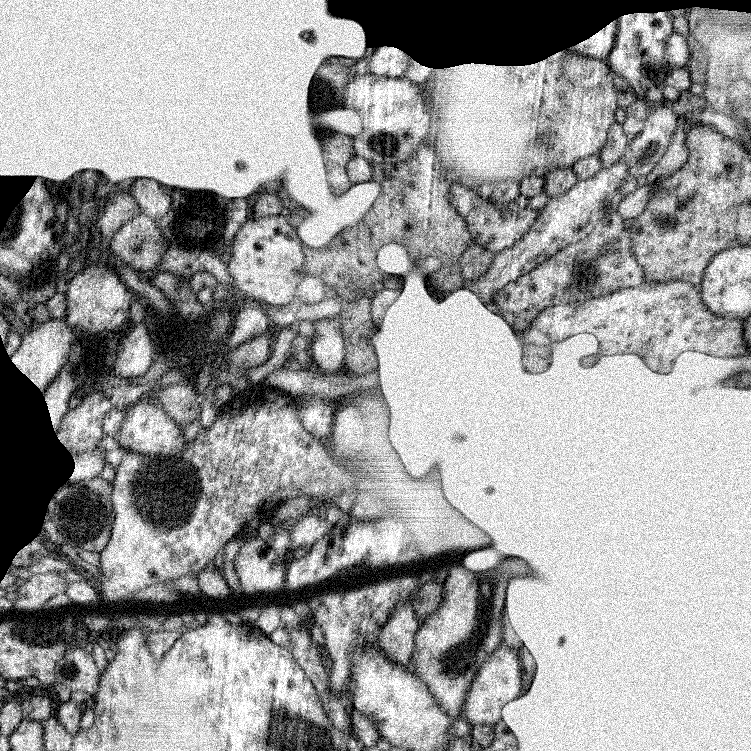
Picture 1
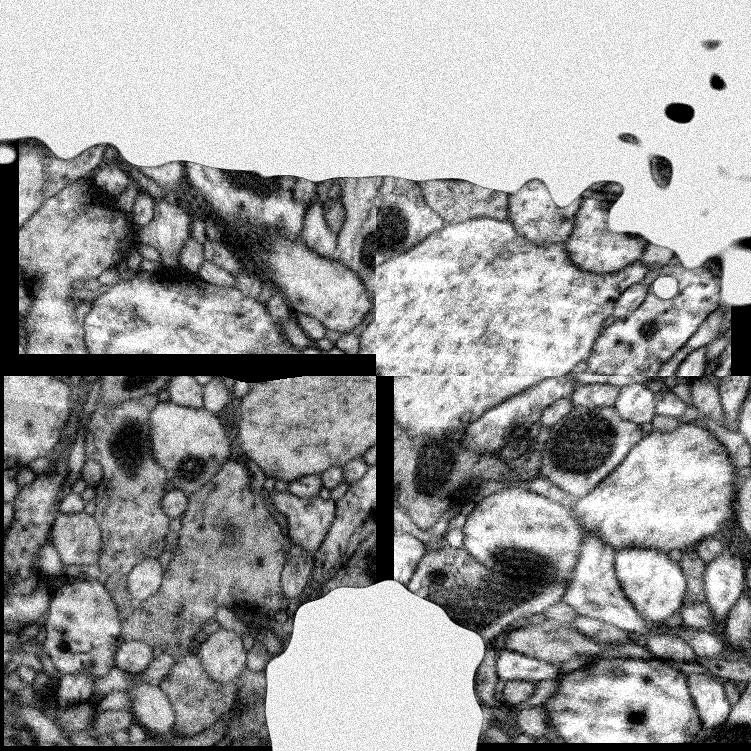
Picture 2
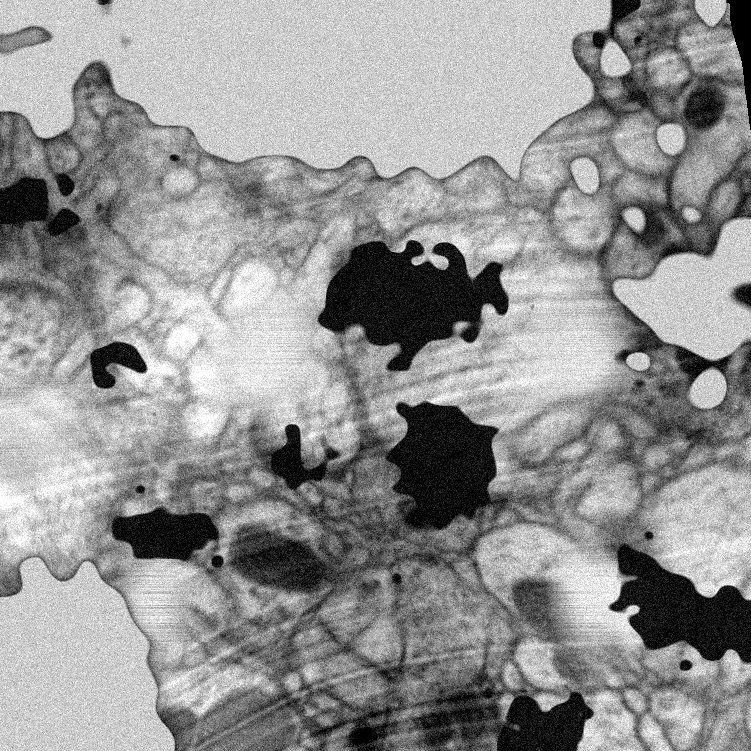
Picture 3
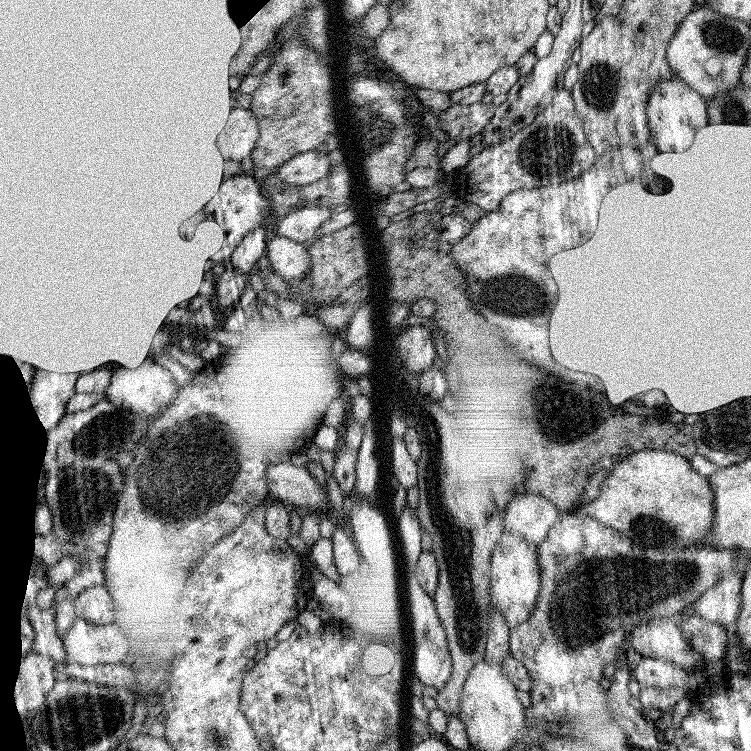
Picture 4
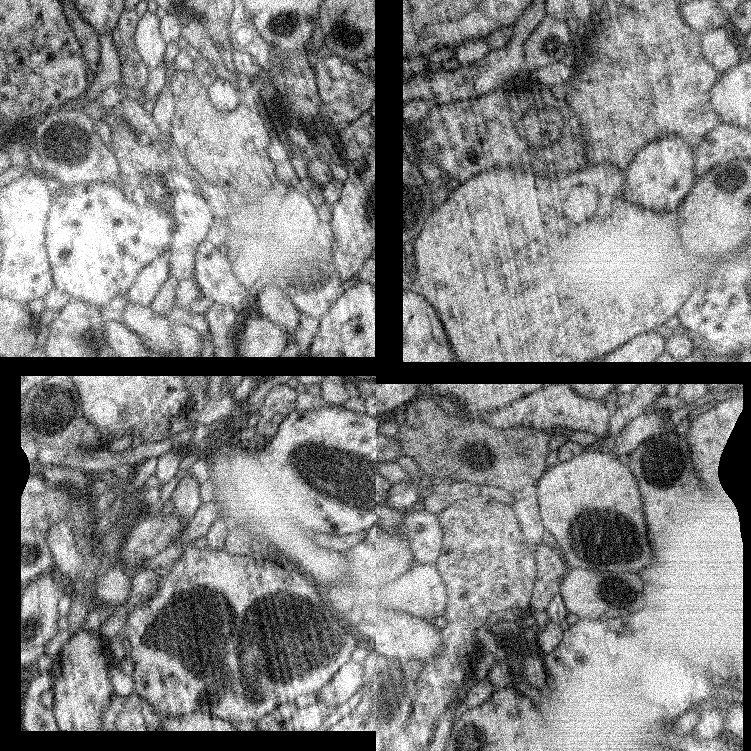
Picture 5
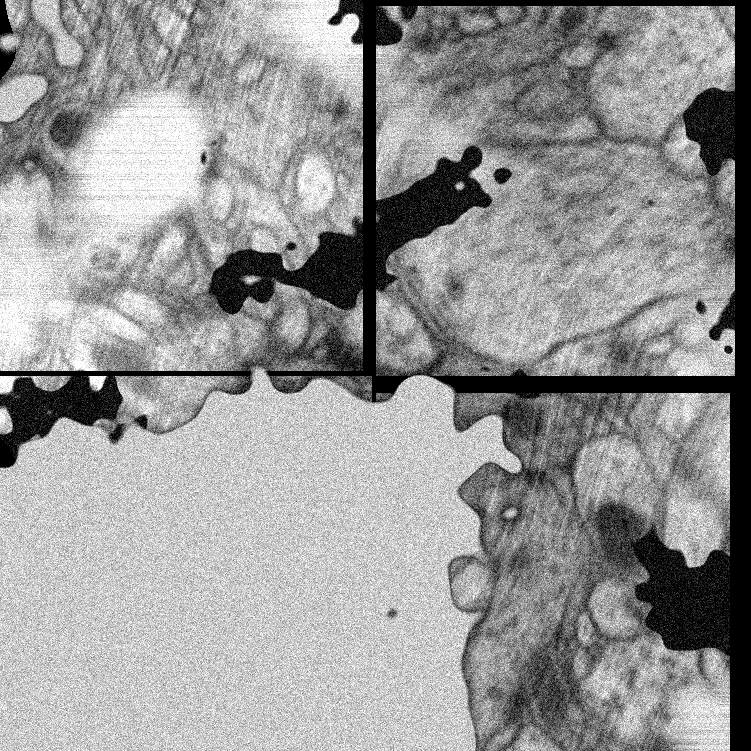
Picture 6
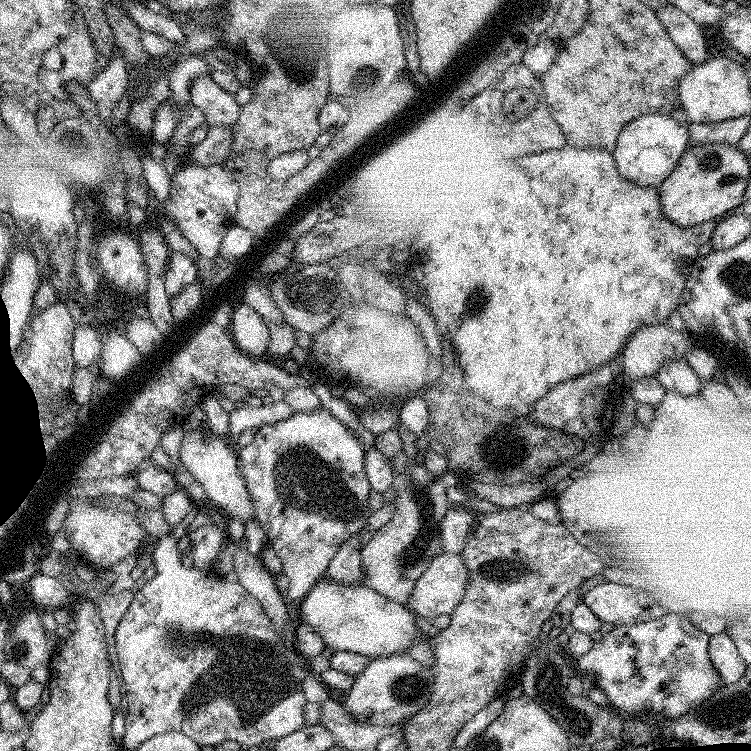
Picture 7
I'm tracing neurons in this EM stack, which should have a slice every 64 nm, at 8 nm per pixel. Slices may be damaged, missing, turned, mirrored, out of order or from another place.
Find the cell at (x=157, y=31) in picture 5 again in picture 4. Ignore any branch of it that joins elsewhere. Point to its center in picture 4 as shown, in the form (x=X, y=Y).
(x=233, y=131)

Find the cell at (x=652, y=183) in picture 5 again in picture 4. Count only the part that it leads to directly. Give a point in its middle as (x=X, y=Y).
(x=678, y=120)

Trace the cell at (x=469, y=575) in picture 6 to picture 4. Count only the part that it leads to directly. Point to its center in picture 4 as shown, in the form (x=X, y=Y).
(x=515, y=576)

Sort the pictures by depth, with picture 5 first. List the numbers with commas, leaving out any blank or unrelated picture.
5, 3, 6, 7, 1, 2, 4

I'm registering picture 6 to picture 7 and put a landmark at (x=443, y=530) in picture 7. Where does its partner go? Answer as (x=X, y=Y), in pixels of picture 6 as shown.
(x=489, y=508)

